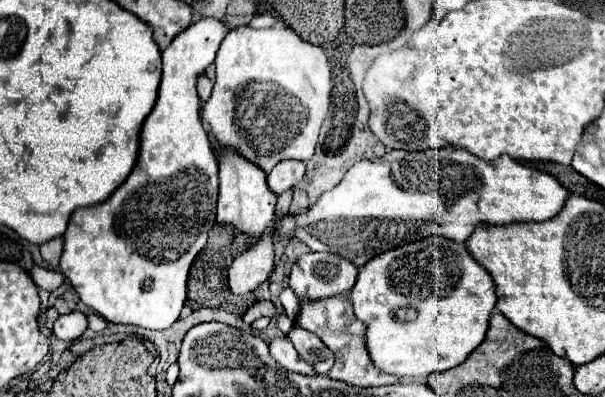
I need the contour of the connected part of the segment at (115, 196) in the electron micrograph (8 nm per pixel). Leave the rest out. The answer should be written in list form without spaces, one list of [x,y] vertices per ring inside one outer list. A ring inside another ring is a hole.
[[[202,18],[186,28],[162,50],[162,82],[158,100],[146,116],[140,130],[140,152],[130,176],[102,204],[72,212],[64,234],[64,252],[60,270],[76,288],[80,300],[104,316],[108,322],[136,324],[150,330],[172,326],[186,300],[186,280],[196,254],[206,246],[208,232],[216,224],[218,200],[218,162],[208,146],[208,134],[200,122],[200,96],[196,90],[198,76],[214,62],[216,50],[228,28],[214,20]]]

